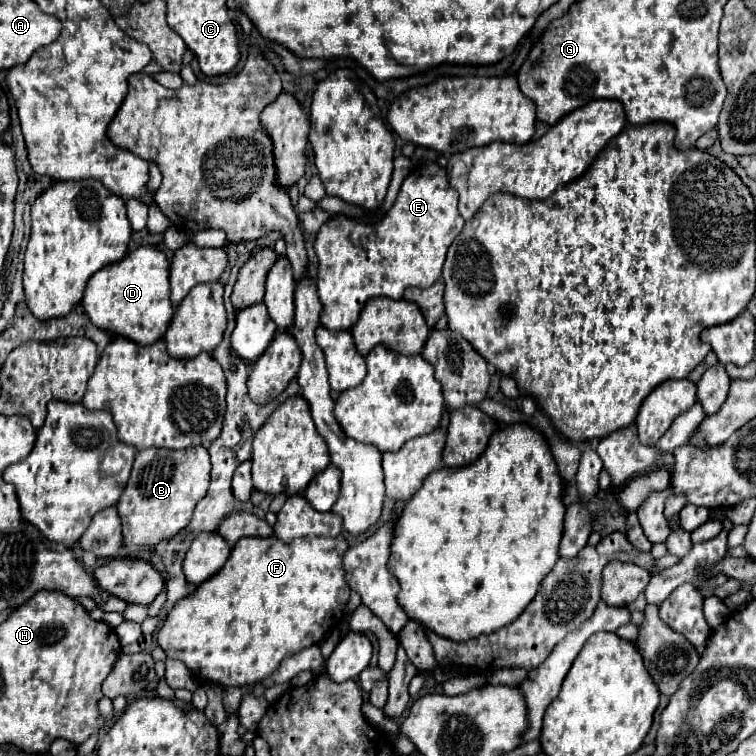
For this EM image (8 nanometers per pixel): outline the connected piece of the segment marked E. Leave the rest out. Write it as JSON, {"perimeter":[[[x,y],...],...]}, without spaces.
{"perimeter":[[[425,163],[411,171],[411,175],[403,181],[393,207],[381,221],[367,225],[345,215],[333,215],[325,225],[321,225],[315,239],[315,253],[319,259],[317,293],[323,303],[321,325],[329,329],[351,329],[357,323],[367,299],[399,299],[407,287],[431,287],[437,283],[441,279],[447,249],[461,233],[463,223],[465,221],[457,211],[457,195],[447,183],[445,169],[437,163]]]}

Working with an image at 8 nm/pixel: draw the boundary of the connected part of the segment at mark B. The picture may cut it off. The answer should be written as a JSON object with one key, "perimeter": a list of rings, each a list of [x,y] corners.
{"perimeter":[[[151,447],[137,451],[129,483],[117,503],[129,555],[139,547],[153,547],[161,539],[171,539],[187,527],[197,501],[207,493],[209,471],[211,463],[205,447],[189,447],[183,451]]]}

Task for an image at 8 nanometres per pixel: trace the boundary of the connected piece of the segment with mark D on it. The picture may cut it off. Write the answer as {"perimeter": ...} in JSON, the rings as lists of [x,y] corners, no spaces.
{"perimeter":[[[155,245],[137,247],[119,263],[99,269],[89,279],[83,295],[83,307],[87,317],[105,331],[115,331],[139,345],[159,341],[173,317],[173,305],[169,299],[169,259]]]}

